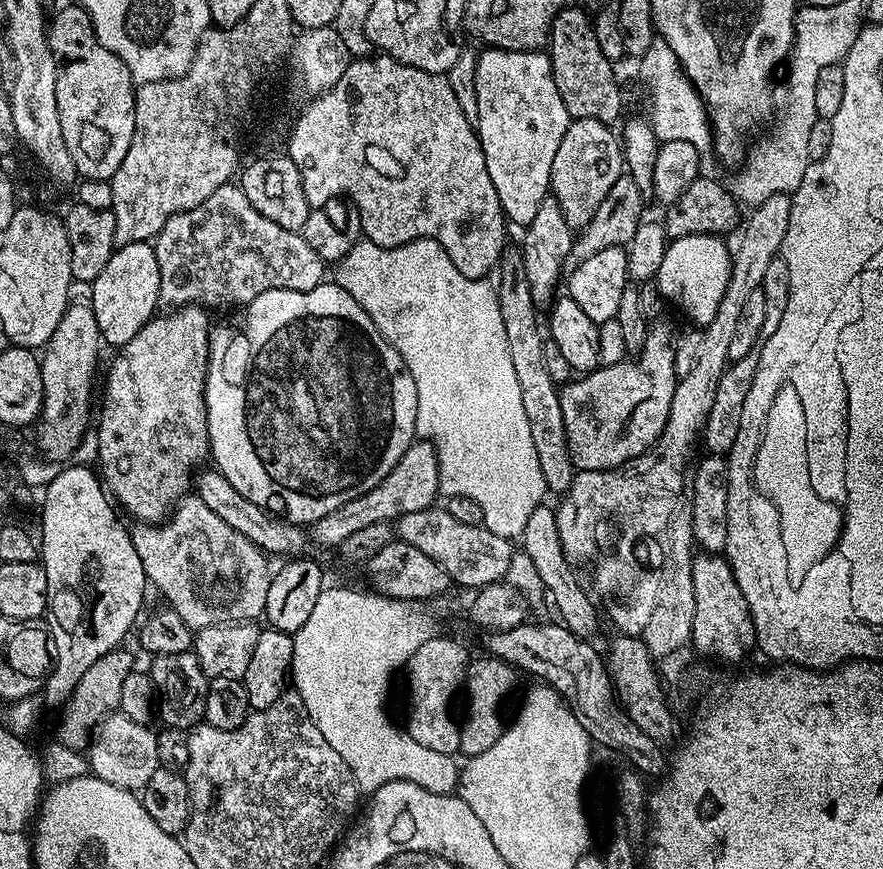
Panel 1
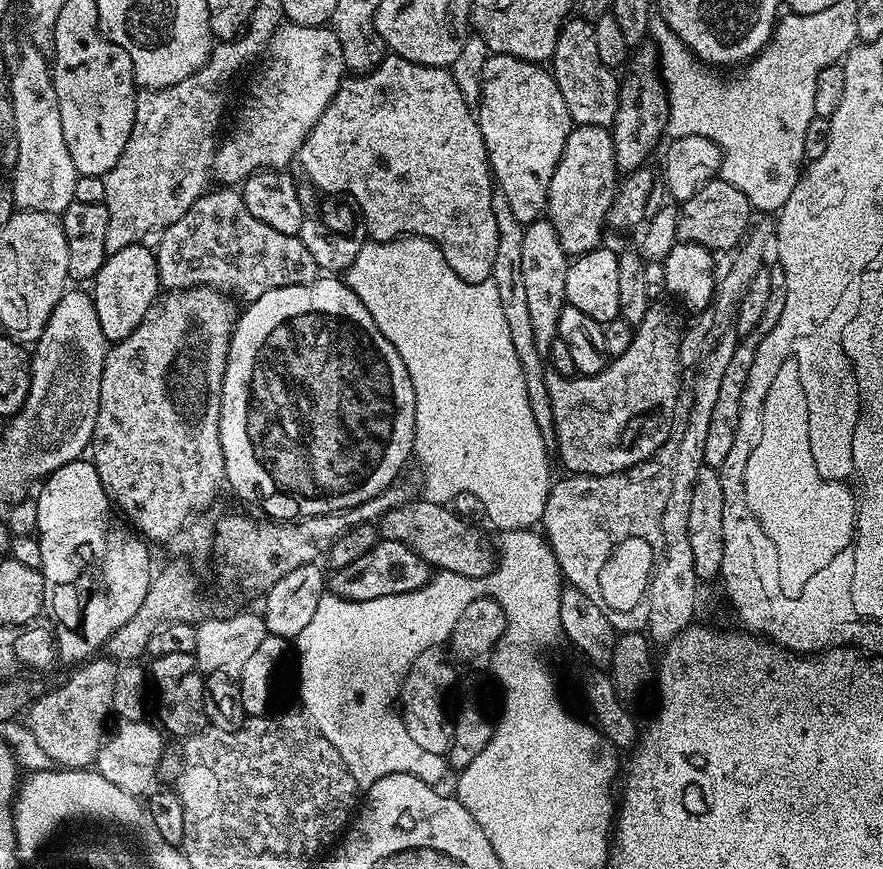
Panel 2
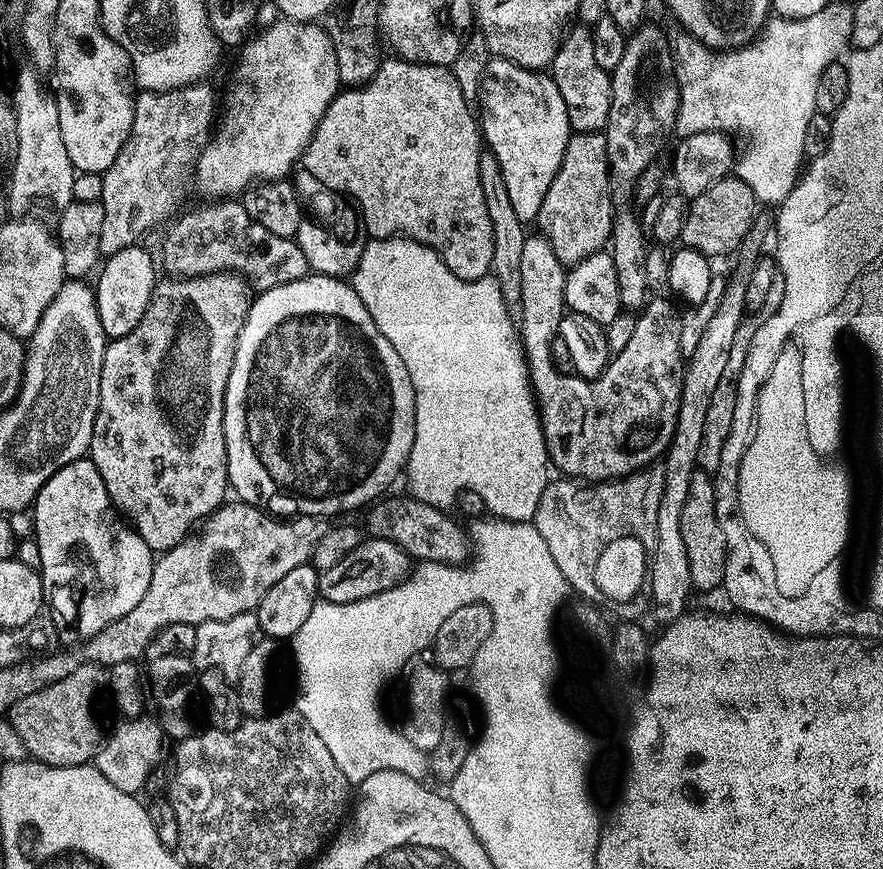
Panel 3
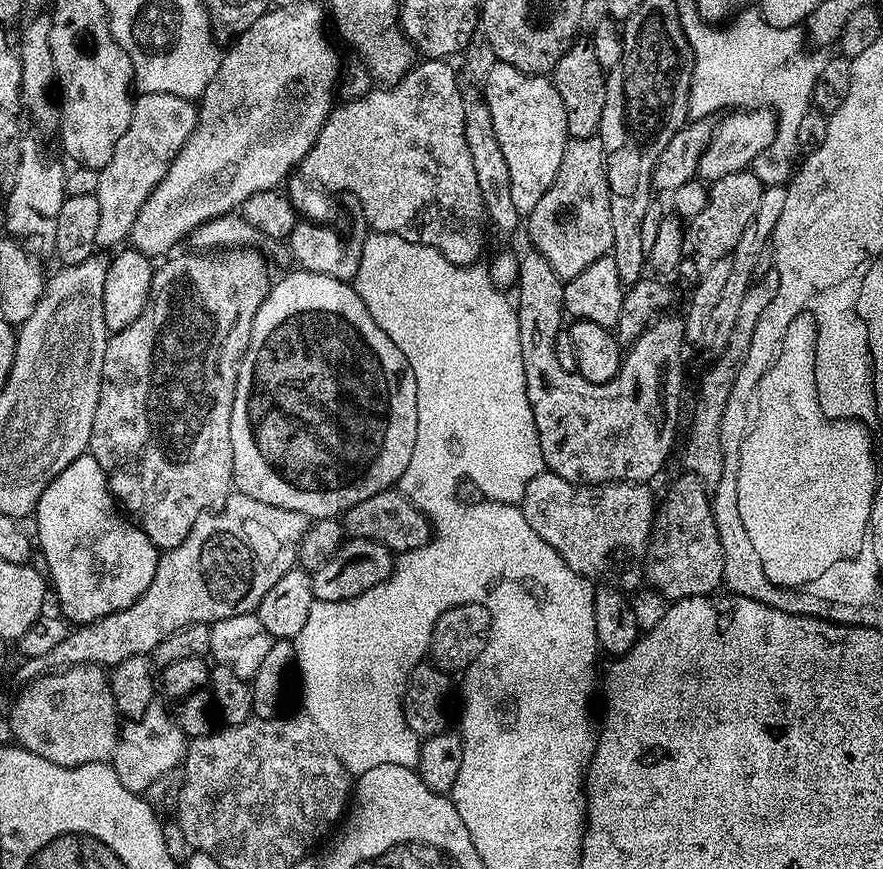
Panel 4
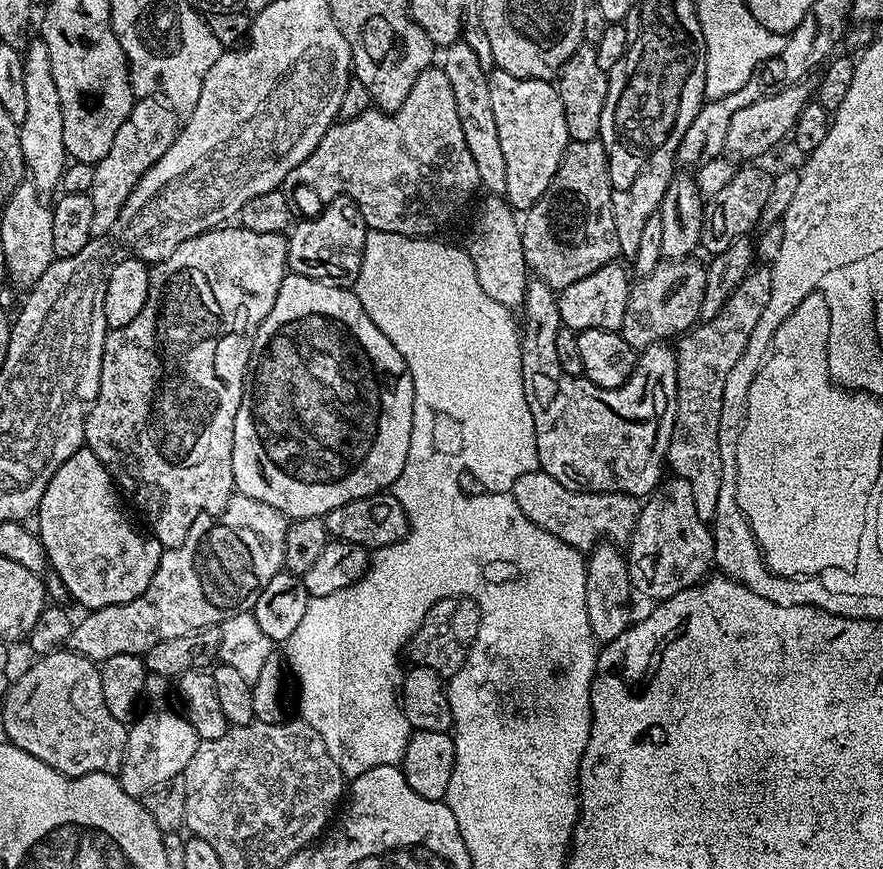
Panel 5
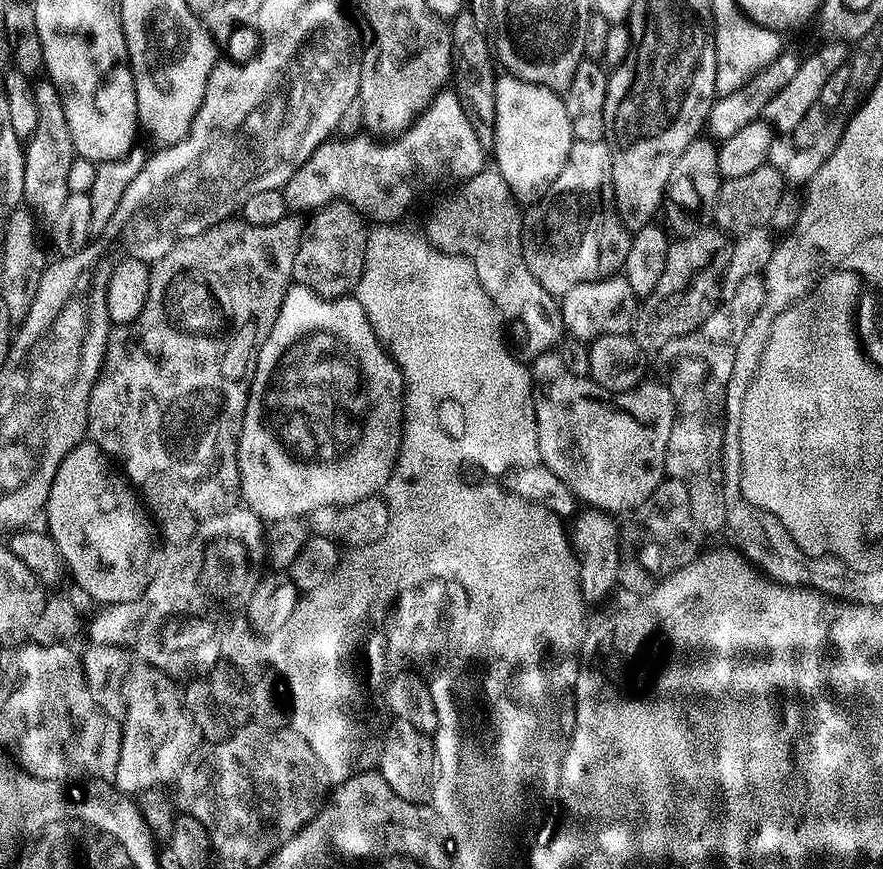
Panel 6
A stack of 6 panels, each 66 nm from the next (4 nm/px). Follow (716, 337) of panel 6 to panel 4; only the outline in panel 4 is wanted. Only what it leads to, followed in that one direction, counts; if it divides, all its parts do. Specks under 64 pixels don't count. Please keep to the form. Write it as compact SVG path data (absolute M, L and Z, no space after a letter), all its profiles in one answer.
M774 270L759 277L749 287L746 297L742 298L742 303L738 308L738 319L734 324L728 347L724 349L720 357L715 359L716 364L707 372L704 385L700 388L700 397L697 398L696 405L692 408L692 421L688 424L688 437L684 440L683 467L694 473L705 486L714 486L718 478L722 478L722 442L720 441L722 412L726 410L730 387L745 358L746 350L749 349L754 327L760 320L764 309L768 308L770 302L773 301L777 289L778 274Z

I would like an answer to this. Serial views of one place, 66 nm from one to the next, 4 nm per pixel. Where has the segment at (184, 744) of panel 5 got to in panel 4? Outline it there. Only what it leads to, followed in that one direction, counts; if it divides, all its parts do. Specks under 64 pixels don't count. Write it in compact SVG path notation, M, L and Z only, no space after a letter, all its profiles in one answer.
M153 702L145 712L121 727L110 763L126 790L143 794L154 778L162 778L162 774L175 772L181 767L185 751L186 737L183 730L176 724L169 709L167 712L159 702Z

